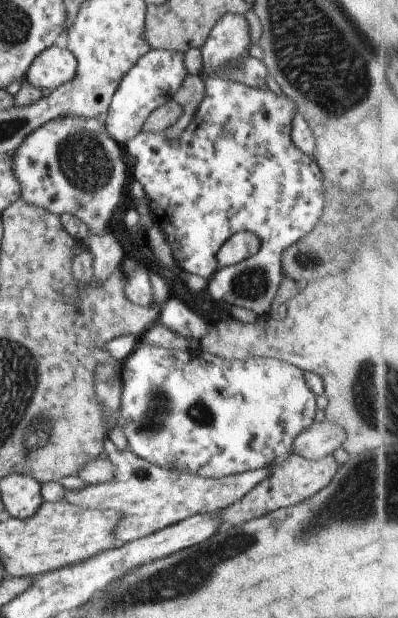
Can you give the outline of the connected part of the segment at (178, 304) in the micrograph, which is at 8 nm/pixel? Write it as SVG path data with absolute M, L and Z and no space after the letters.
M173 291L166 304L160 309L159 321L184 337L201 339L202 336L206 336L212 324L204 320L176 294Z

